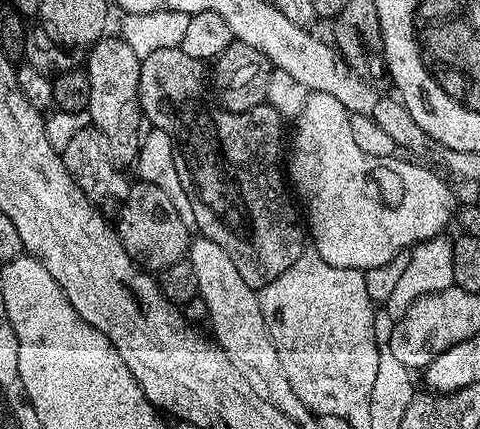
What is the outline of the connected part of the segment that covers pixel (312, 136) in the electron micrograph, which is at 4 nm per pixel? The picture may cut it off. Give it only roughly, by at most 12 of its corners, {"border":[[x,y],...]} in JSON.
{"border":[[334,93],[292,124],[293,191],[328,266],[443,235],[453,190],[364,154]]}

